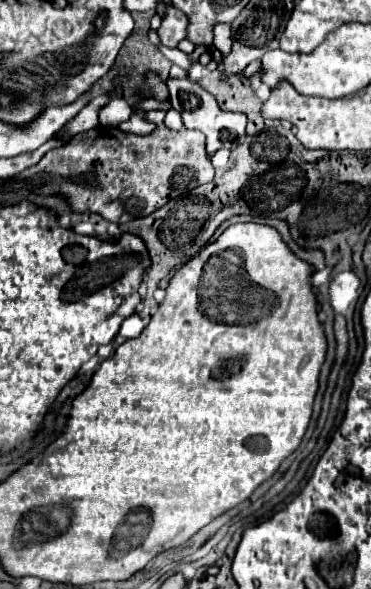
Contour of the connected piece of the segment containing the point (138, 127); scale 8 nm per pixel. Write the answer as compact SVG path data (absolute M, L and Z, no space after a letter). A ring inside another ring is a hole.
M132 113L132 117L128 121L124 121L124 123L120 123L118 127L124 133L134 133L134 135L148 135L148 133L152 133L156 129L154 123L146 121L144 113Z

